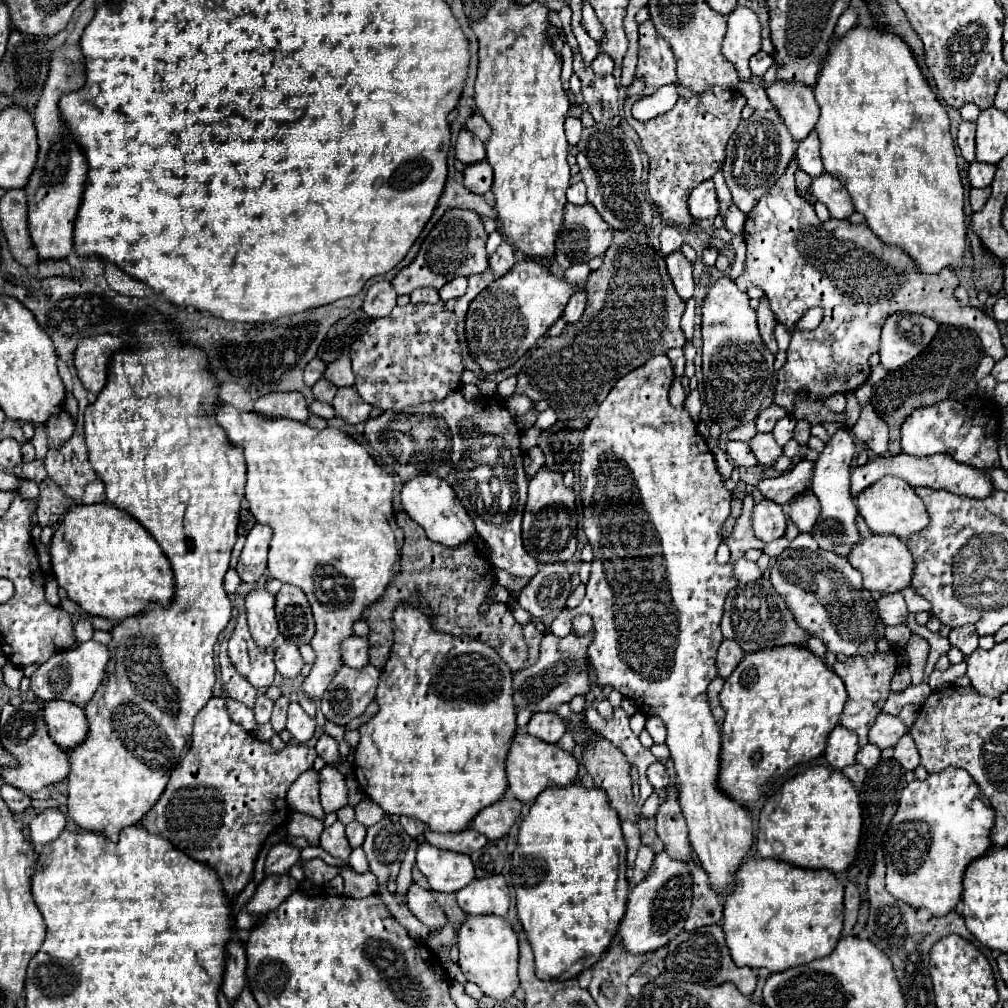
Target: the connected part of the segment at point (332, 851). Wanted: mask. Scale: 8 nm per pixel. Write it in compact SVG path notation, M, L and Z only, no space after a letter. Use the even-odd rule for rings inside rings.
M336 820L332 826L328 826L322 836L320 836L320 844L326 846L326 852L334 858L340 858L340 860L346 860L352 852L348 840L346 840L346 834L344 834L344 824L340 820Z

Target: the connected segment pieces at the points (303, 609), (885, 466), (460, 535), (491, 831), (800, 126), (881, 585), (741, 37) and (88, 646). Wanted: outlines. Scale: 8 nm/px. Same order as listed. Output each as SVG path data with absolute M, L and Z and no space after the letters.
M282 584L276 594L276 618L280 634L296 646L306 644L314 636L314 618L306 594L290 584Z
M902 452L898 456L878 456L878 458L868 460L864 466L856 466L850 472L850 494L852 494L852 498L856 498L864 488L868 488L870 484L874 484L876 480L880 480L884 476L898 476L898 478L906 480L910 486L930 486L936 490L946 488L954 494L964 494L964 496L974 496L974 498L990 496L990 492L992 492L992 484L984 476L984 472L978 472L968 464L958 464L954 458L950 458L946 454L916 458L916 456Z
M418 474L412 480L404 482L400 492L400 502L402 502L402 508L410 514L410 518L416 520L426 530L430 540L446 546L458 546L466 540L474 540L476 528L470 516L466 514L466 510L462 508L460 500L454 496L454 490L450 488L450 484L446 484L446 480L432 474Z
M498 800L490 806L486 806L484 810L480 810L472 822L470 822L470 828L478 830L480 834L484 834L488 840L498 840L498 838L504 838L516 816L514 816L514 810L518 812L522 808L522 802L520 800Z
M776 80L766 86L766 94L790 128L794 140L802 140L810 130L814 130L818 120L818 104L812 88L796 80Z
M872 534L868 538L860 538L860 542L856 542L852 546L852 550L850 550L850 554L846 558L862 574L864 588L870 590L870 592L890 594L890 592L902 590L904 586L910 586L910 576L912 576L914 560L912 560L910 550L906 548L906 544L898 536Z
M736 6L728 16L728 30L722 42L722 54L726 60L730 60L740 74L742 82L750 82L749 60L754 52L760 50L760 22L758 16L746 8Z
M88 640L84 644L78 644L76 648L70 648L66 652L58 652L50 660L46 660L30 676L32 692L44 702L48 702L48 700L66 700L66 702L84 706L90 700L90 696L94 696L98 684L102 682L108 660L110 660L108 648L98 644L98 642L92 642L92 640Z

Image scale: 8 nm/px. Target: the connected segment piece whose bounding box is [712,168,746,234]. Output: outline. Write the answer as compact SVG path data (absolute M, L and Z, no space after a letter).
M722 168L716 170L714 174L714 184L716 184L716 192L718 192L718 198L720 198L720 214L726 218L726 228L732 232L732 234L742 234L742 228L744 228L744 220L746 220L746 214L742 214L734 202L732 202L732 196L730 196L730 190L728 186L724 184L724 176L722 176Z

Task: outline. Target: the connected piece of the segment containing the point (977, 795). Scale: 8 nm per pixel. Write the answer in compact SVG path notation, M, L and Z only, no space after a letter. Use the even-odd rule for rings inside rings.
M950 766L940 774L930 774L926 780L912 780L902 790L898 810L886 832L886 890L912 908L928 908L934 916L946 916L946 912L956 908L962 896L966 866L992 848L988 838L992 824L994 810L966 770Z

